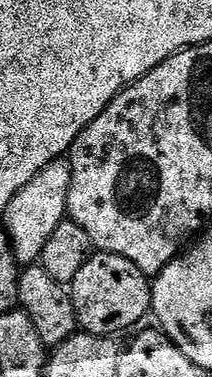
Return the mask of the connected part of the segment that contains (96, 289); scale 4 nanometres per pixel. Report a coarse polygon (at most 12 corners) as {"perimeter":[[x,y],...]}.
{"perimeter":[[91,253],[69,283],[77,325],[121,335],[152,310],[151,279]]}

